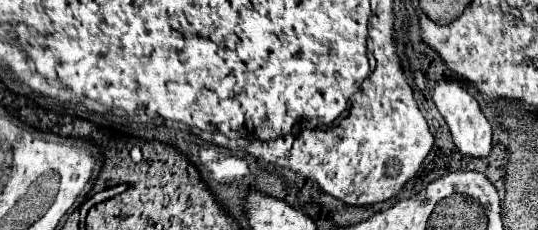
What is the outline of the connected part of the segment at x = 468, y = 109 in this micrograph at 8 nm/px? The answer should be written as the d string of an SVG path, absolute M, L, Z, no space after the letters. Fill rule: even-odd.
M438 79L434 89L432 89L432 101L438 107L438 111L442 113L442 117L446 119L452 139L456 143L456 147L460 149L460 153L468 155L468 157L486 157L490 153L492 147L492 127L488 123L488 119L484 117L480 103L456 81L450 79Z

